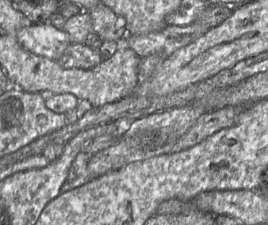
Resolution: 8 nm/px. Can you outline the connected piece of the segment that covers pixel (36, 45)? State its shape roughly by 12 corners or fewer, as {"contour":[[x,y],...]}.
{"contour":[[49,22],[21,27],[26,51],[55,61],[71,44]]}

